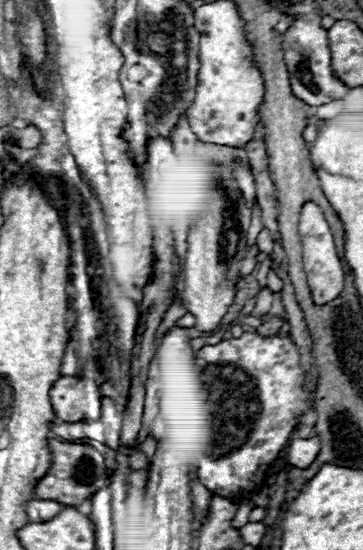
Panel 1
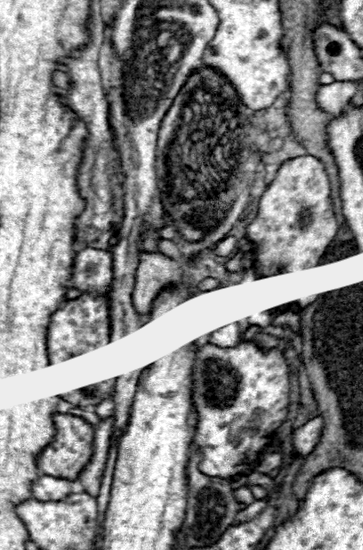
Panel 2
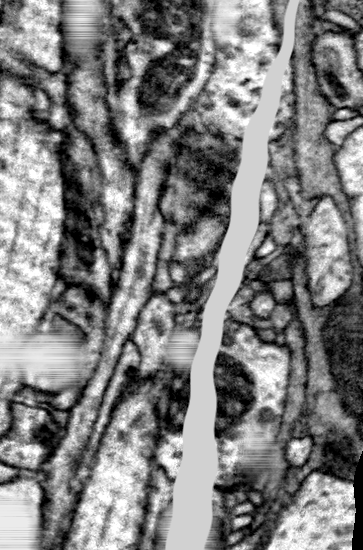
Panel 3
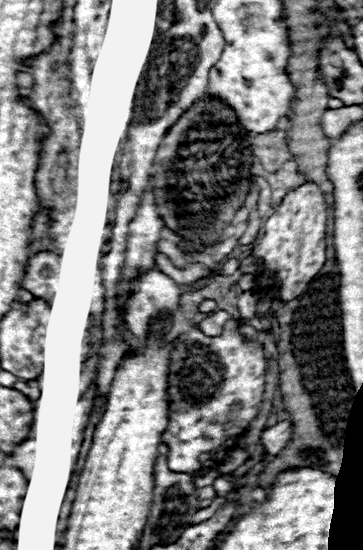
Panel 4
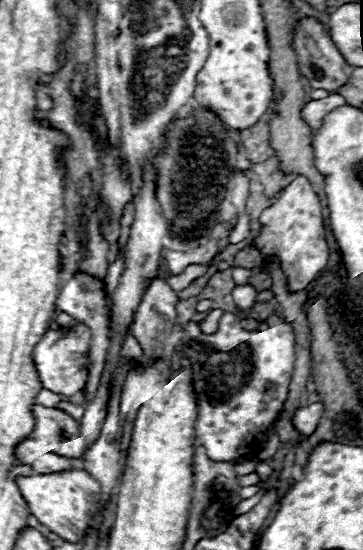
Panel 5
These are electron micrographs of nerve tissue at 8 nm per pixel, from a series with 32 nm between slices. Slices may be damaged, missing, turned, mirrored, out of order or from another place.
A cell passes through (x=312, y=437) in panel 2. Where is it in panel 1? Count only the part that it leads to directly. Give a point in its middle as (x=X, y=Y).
(x=301, y=452)

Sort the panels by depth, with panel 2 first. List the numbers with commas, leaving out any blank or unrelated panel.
2, 4, 5, 3, 1

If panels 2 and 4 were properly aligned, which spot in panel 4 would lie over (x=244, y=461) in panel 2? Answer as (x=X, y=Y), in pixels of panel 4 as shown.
(x=213, y=457)

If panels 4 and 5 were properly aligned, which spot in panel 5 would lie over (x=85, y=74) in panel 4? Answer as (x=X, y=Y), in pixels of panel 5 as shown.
(x=109, y=90)

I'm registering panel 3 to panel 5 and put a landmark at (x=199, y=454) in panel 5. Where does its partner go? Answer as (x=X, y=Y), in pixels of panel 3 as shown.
(x=158, y=476)

